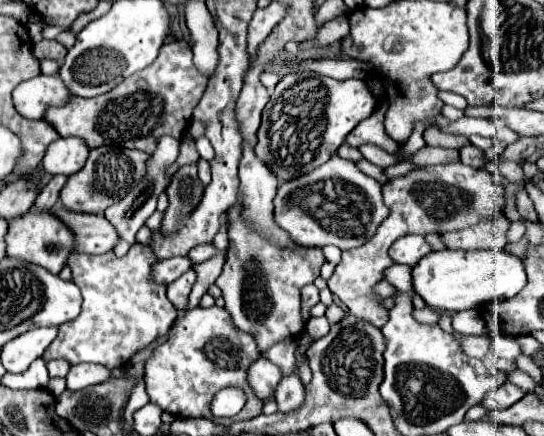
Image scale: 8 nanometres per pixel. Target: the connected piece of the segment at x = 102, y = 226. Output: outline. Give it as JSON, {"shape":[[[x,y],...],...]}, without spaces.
{"shape":[[[56,208],[54,214],[58,214],[58,218],[66,218],[66,222],[70,222],[70,228],[74,228],[74,234],[78,234],[76,252],[106,254],[114,250],[116,242],[120,240],[114,226],[102,214],[80,214],[68,212],[64,208]]]}

